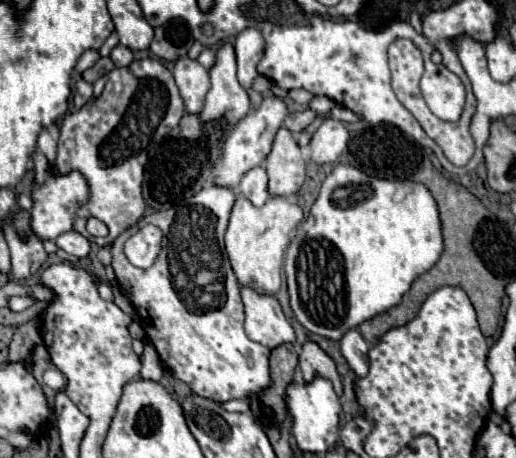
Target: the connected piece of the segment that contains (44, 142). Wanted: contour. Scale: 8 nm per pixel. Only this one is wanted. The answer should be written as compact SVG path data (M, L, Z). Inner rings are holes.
M43 128L38 136L37 150L46 156L49 164L56 159L56 146L57 139L51 135L49 128Z

